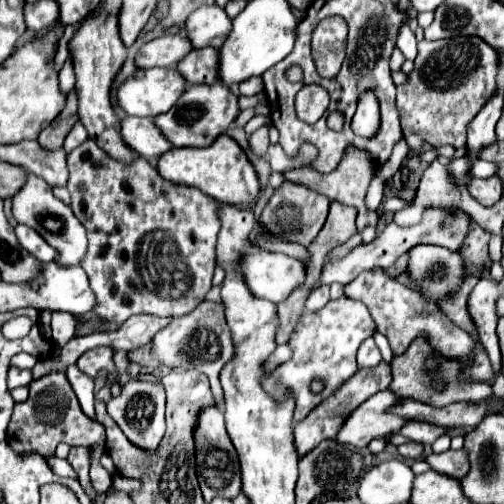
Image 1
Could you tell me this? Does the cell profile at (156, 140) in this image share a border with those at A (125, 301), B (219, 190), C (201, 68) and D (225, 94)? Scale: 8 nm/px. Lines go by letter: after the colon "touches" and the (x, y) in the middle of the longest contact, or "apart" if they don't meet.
A: touches (147, 160)
B: touches (162, 155)
C: apart
D: touches (162, 133)

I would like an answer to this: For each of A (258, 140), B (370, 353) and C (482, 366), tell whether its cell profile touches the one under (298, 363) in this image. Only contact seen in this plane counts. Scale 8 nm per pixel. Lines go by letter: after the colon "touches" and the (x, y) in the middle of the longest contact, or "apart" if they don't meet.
A: apart
B: touches (357, 350)
C: touches (364, 306)

